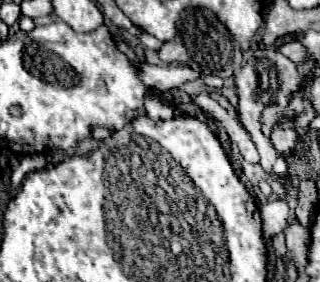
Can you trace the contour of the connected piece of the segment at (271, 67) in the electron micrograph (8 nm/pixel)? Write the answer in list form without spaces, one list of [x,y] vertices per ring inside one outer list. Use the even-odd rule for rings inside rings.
[[[253,49],[251,55],[247,57],[245,67],[235,77],[235,81],[237,81],[237,95],[239,95],[239,119],[241,119],[243,127],[247,129],[247,133],[251,135],[251,139],[261,155],[261,167],[271,175],[273,163],[279,157],[279,153],[275,151],[271,139],[265,137],[261,131],[261,125],[263,125],[261,113],[269,105],[287,107],[291,103],[293,95],[301,89],[301,77],[297,73],[295,63],[289,61],[279,49]]]

